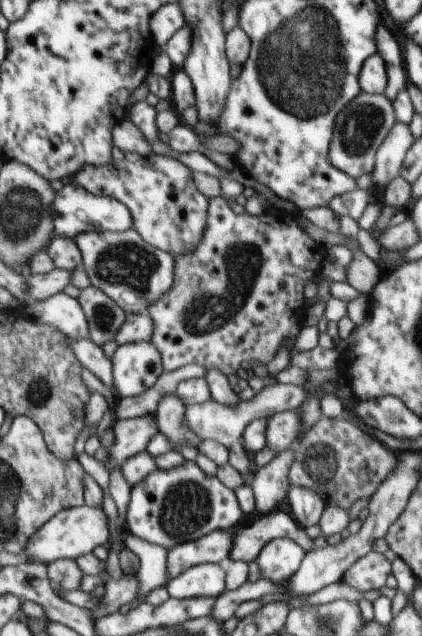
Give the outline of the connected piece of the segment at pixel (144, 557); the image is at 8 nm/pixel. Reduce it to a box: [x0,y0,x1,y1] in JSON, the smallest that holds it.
[122,533,167,597]

